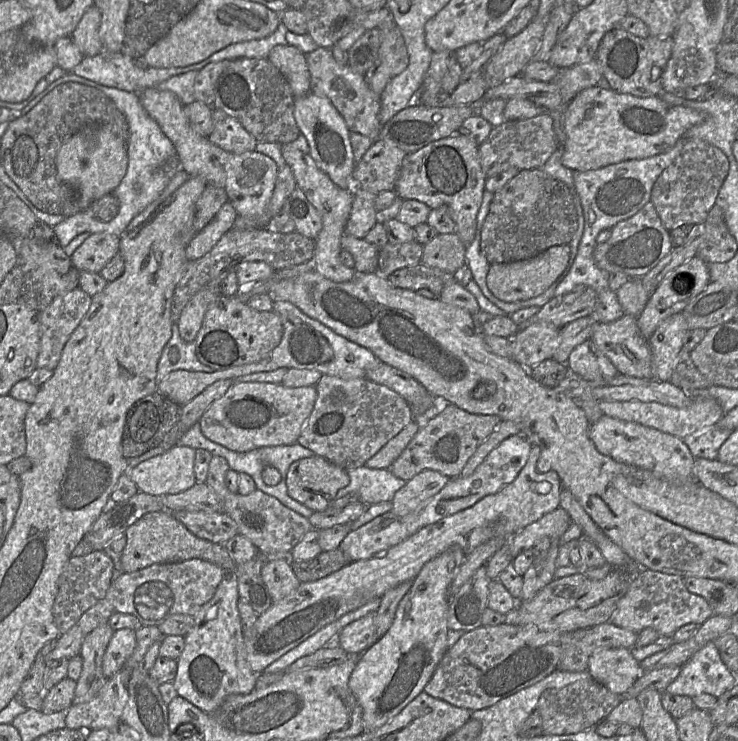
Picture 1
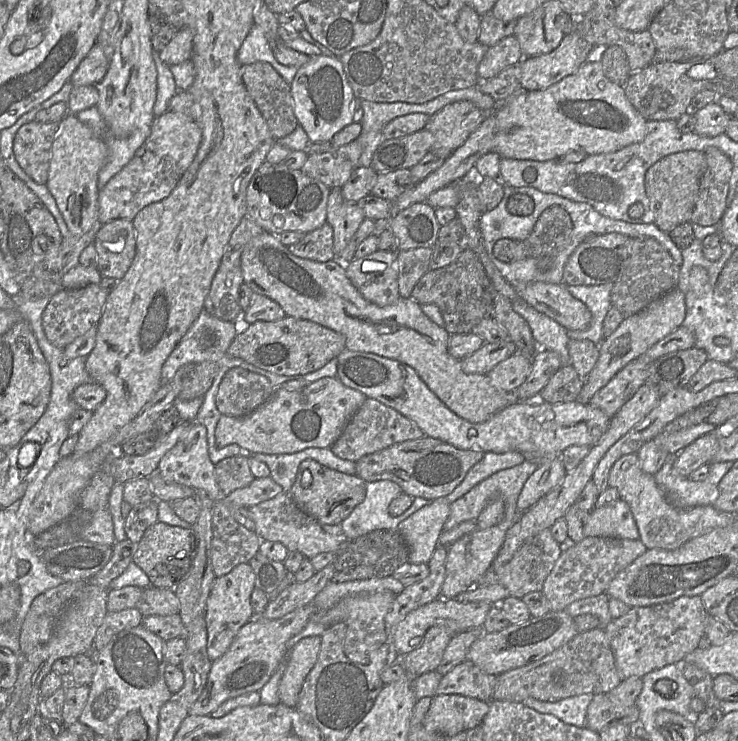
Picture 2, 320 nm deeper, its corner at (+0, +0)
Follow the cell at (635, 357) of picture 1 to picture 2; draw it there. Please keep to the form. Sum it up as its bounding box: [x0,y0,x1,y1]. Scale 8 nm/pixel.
[516,281,591,330]

